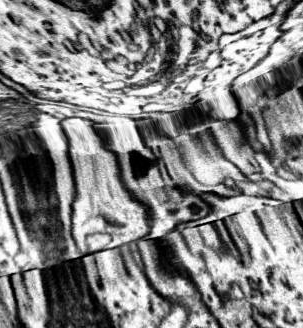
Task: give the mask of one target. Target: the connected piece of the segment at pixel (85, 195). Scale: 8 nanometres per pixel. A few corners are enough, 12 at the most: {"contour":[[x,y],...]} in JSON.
{"contour":[[65,118],[75,174],[71,234],[105,232],[109,248],[149,232],[93,122]]}

